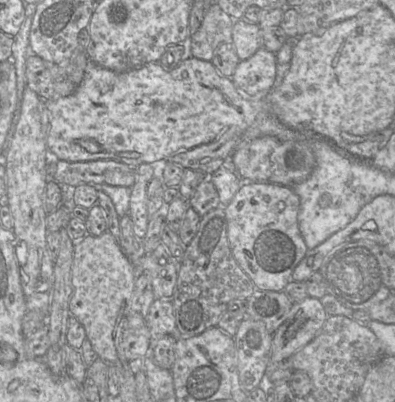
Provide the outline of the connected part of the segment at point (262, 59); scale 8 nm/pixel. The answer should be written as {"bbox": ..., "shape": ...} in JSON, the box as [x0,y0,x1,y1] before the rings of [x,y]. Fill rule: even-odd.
{"bbox":[231,47,276,99],"shape":[[[261,47],[247,60],[240,60],[231,80],[245,97],[260,99],[273,89],[276,68],[276,54]]]}

